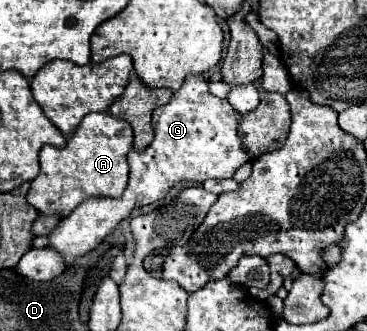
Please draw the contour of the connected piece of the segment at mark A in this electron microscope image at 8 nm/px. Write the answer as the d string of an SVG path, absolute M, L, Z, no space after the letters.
M90 112L82 118L64 148L46 144L40 150L40 174L30 182L26 200L42 214L68 216L90 196L118 198L128 184L126 154L132 148L132 128L110 112Z

